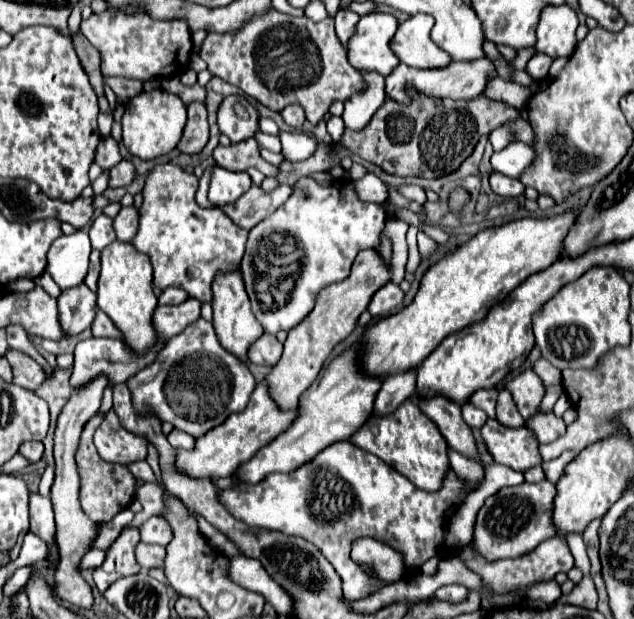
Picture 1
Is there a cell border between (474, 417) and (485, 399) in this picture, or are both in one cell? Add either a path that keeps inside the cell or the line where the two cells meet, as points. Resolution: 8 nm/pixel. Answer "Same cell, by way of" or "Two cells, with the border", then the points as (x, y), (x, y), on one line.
Two cells, with the border (469, 401), (471, 404), (473, 404), (473, 406), (476, 406), (477, 408), (483, 410), (483, 412), (486, 412), (488, 418)

